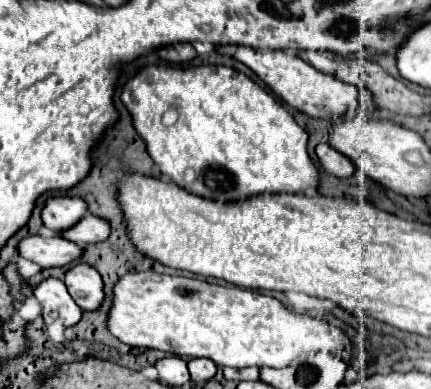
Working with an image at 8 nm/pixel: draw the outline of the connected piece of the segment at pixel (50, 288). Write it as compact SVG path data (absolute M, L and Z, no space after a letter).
M44 279L34 289L36 299L44 305L44 323L50 325L54 319L62 321L64 327L74 327L82 319L82 309L70 297L64 281L60 279Z

